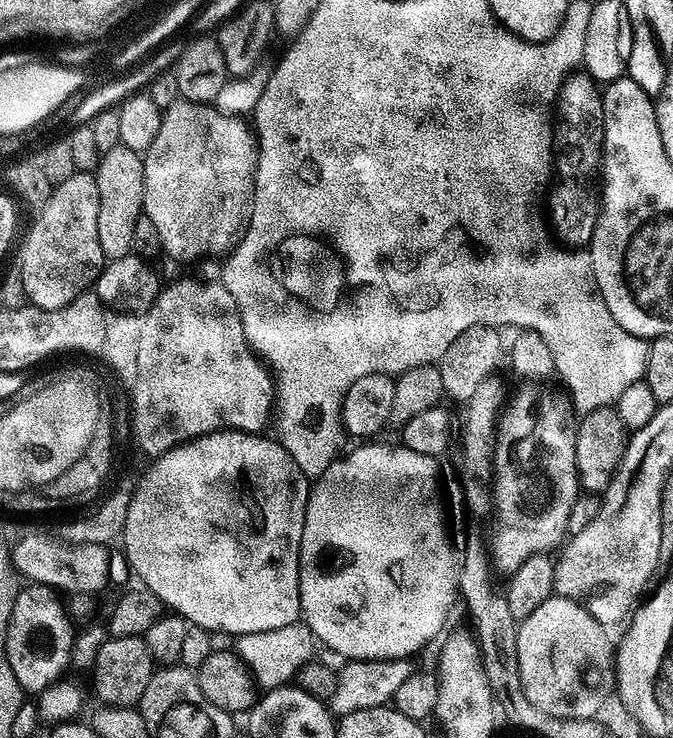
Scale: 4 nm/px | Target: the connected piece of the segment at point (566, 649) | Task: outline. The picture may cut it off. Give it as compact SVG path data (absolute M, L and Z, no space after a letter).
M555 595L538 606L517 628L519 677L527 700L551 717L593 719L615 687L615 651L607 627L597 622L579 601Z

